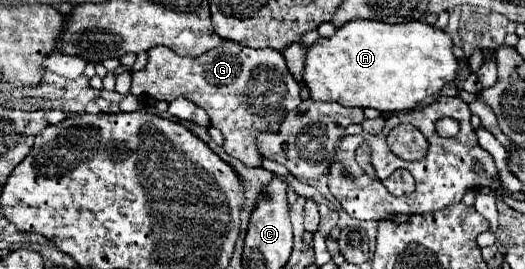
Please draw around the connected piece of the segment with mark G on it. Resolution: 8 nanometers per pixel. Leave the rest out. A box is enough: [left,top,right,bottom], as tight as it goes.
[131,41,301,167]

